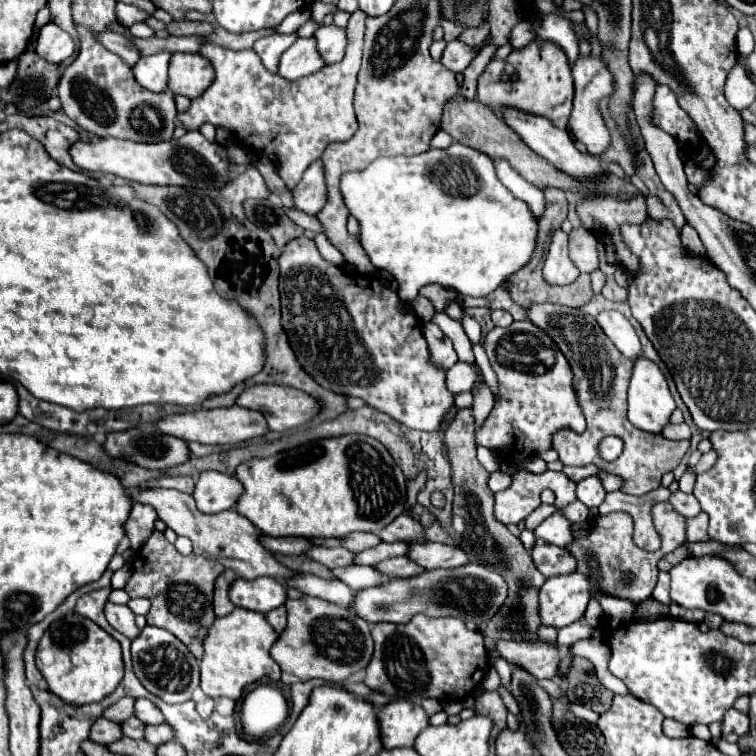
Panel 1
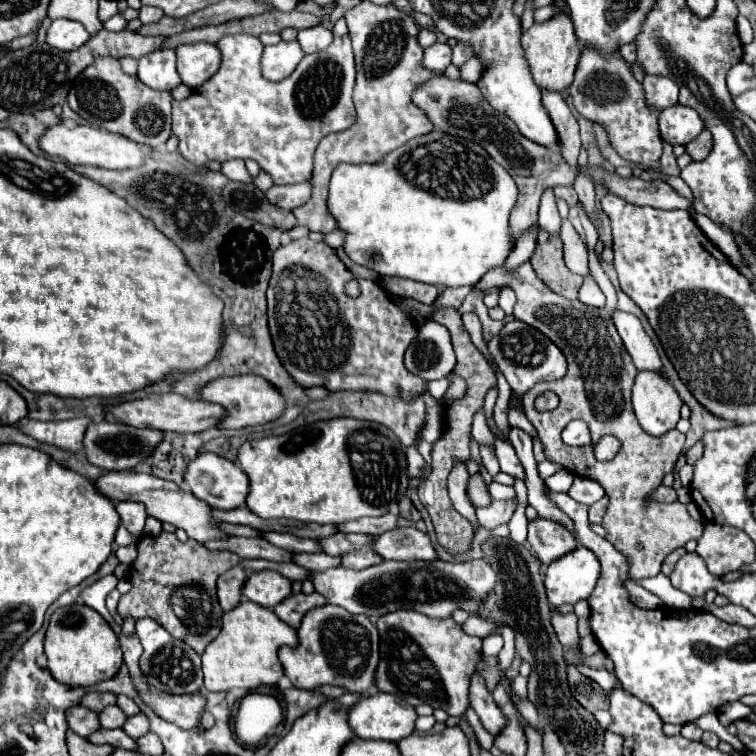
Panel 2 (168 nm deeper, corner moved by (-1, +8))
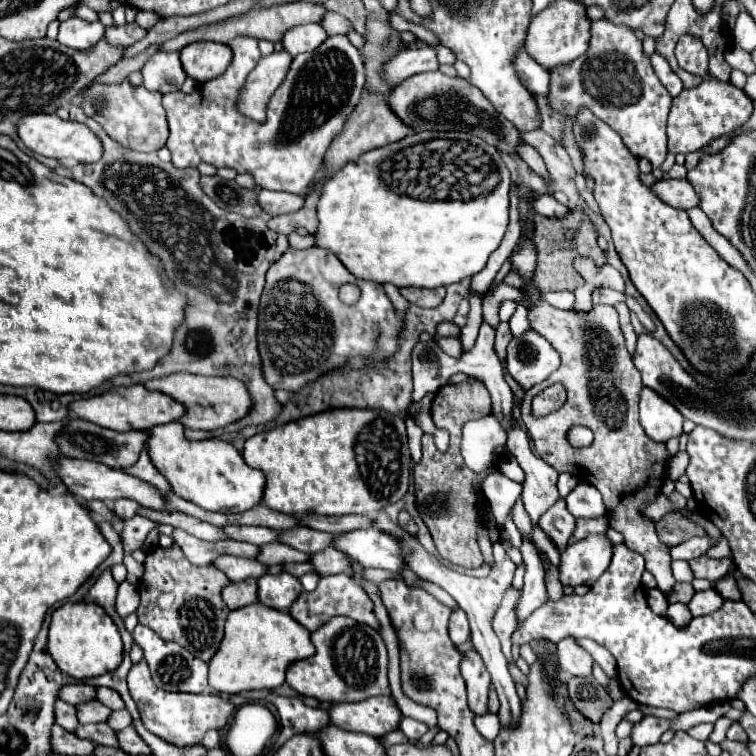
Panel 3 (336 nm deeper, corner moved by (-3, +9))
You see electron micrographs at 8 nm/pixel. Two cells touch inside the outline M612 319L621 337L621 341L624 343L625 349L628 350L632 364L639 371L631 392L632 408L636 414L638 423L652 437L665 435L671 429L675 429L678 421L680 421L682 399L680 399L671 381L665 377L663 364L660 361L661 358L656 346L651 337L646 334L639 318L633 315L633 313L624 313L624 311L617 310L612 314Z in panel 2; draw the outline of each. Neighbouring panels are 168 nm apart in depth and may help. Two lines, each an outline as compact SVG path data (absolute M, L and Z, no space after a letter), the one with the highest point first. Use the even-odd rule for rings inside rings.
M617 310L612 314L612 319L636 369L639 372L656 372L665 376L656 346L646 334L639 318L633 313Z
M638 372L631 403L640 427L652 437L665 435L680 421L682 399L671 381L661 373Z

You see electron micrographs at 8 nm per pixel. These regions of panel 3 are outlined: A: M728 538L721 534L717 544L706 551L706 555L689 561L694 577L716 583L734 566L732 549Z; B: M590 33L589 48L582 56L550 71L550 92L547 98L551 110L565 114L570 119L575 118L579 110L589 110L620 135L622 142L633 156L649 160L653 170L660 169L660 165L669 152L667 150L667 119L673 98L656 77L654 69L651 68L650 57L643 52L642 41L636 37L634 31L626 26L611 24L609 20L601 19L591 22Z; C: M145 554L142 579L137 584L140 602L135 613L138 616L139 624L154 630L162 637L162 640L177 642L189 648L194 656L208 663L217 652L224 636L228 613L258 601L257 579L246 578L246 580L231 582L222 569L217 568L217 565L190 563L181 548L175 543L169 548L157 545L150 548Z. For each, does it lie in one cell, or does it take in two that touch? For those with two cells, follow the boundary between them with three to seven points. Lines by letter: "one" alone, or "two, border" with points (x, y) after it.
A: two, border (706, 555), (717, 559), (719, 557), (732, 557)
B: one
C: two, border (230, 581), (220, 591), (220, 597), (231, 610)

